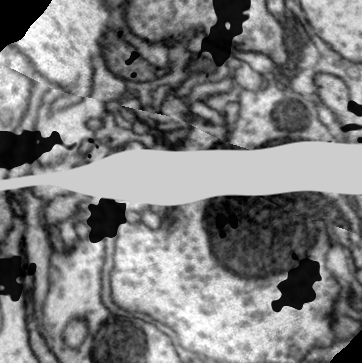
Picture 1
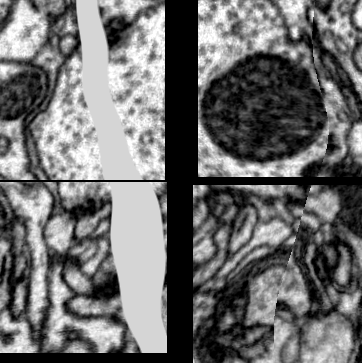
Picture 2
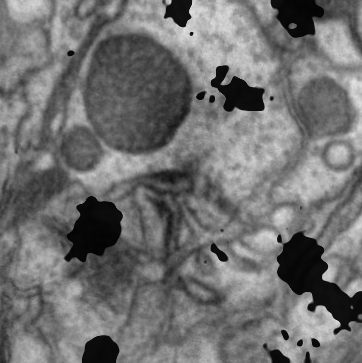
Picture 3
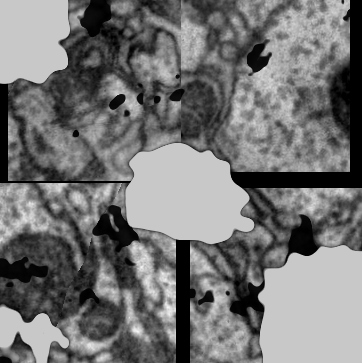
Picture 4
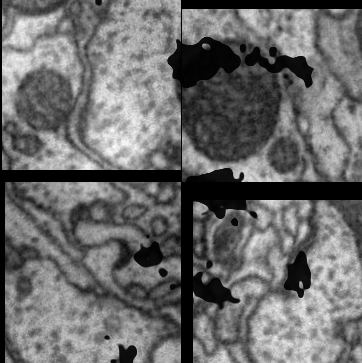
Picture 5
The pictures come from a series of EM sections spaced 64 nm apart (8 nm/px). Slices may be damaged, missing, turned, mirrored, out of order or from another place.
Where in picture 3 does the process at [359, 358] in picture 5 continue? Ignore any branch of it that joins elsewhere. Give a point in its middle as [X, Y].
[35, 305]

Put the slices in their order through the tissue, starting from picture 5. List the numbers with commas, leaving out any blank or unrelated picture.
5, 1, 3, 4, 2

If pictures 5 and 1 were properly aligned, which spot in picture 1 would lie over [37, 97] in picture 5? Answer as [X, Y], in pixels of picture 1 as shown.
[116, 346]

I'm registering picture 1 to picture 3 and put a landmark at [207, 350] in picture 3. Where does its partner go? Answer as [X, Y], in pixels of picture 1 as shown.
[56, 72]

